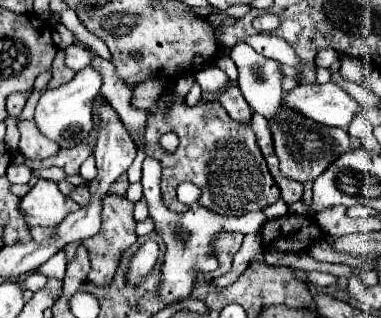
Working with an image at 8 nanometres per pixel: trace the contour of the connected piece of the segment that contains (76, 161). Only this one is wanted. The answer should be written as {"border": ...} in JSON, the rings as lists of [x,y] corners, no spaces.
{"border":[[[97,95],[95,97],[95,103],[93,103],[93,131],[91,135],[79,143],[79,147],[71,147],[71,149],[59,149],[57,155],[53,155],[51,159],[43,159],[43,161],[31,161],[31,159],[25,159],[25,163],[31,167],[31,169],[41,169],[41,167],[59,167],[63,169],[67,175],[79,175],[79,167],[83,165],[83,161],[93,155],[93,149],[95,149],[95,143],[97,143],[97,133],[99,133],[99,123],[101,119],[97,117],[97,105],[99,103],[107,103],[107,99],[103,95]]]}

